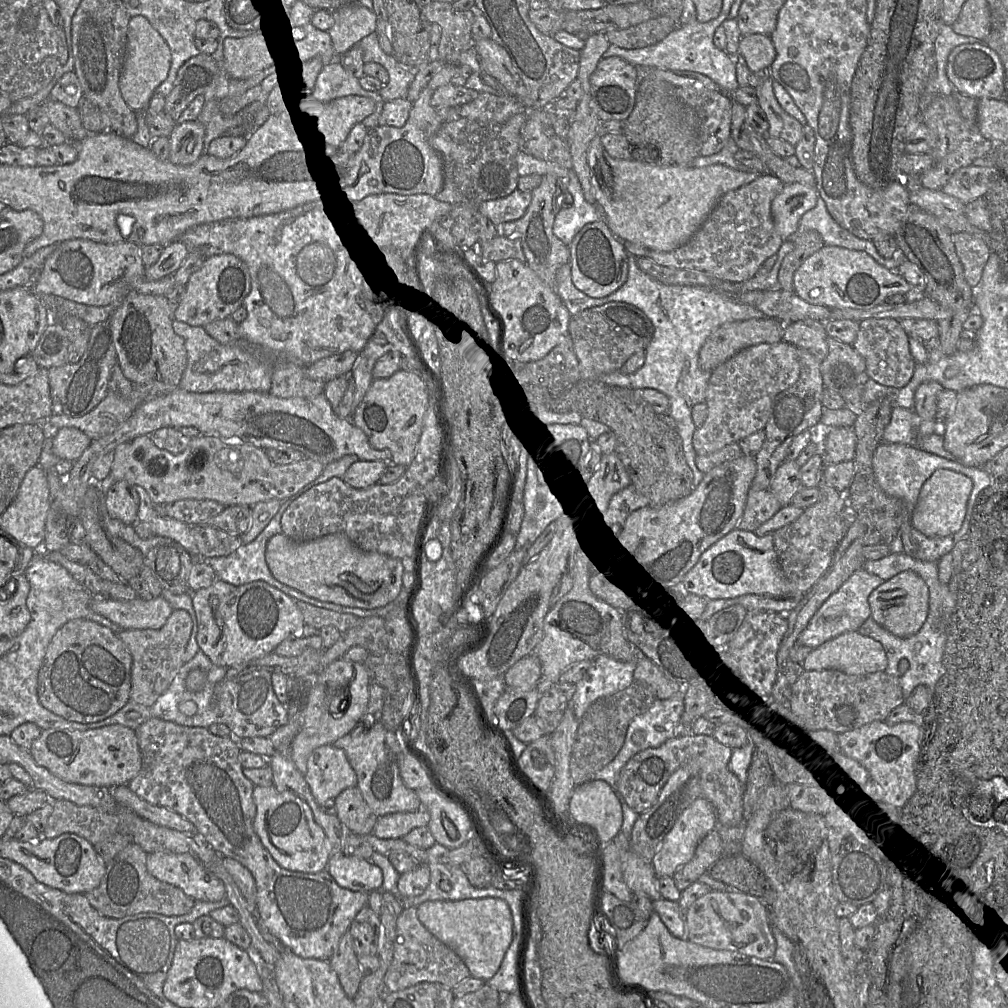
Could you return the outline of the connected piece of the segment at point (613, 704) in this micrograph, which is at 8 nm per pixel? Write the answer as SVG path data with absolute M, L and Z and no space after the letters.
M634 681L629 687L594 702L580 719L570 760L570 774L575 786L593 780L593 776L614 760L623 747L632 719L646 713L657 700L655 691L643 682Z

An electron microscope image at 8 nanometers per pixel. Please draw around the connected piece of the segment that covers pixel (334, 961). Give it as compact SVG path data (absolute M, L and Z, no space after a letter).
M348 930L341 937L334 954L328 961L336 972L346 995L354 999L364 974L354 951L352 936Z

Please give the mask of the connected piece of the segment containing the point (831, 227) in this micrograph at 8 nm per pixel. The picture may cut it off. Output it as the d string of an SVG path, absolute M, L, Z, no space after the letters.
M818 195L816 205L802 215L796 234L810 230L817 231L821 235L824 245L864 251L879 264L883 266L885 264L885 260L880 257L874 242L859 238L841 227L829 213L826 203L820 195Z

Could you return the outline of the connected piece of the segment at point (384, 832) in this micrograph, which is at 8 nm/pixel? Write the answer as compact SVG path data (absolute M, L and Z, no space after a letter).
M425 808L415 812L390 813L378 816L372 834L381 839L402 838L416 827L427 826L429 821L430 813Z

